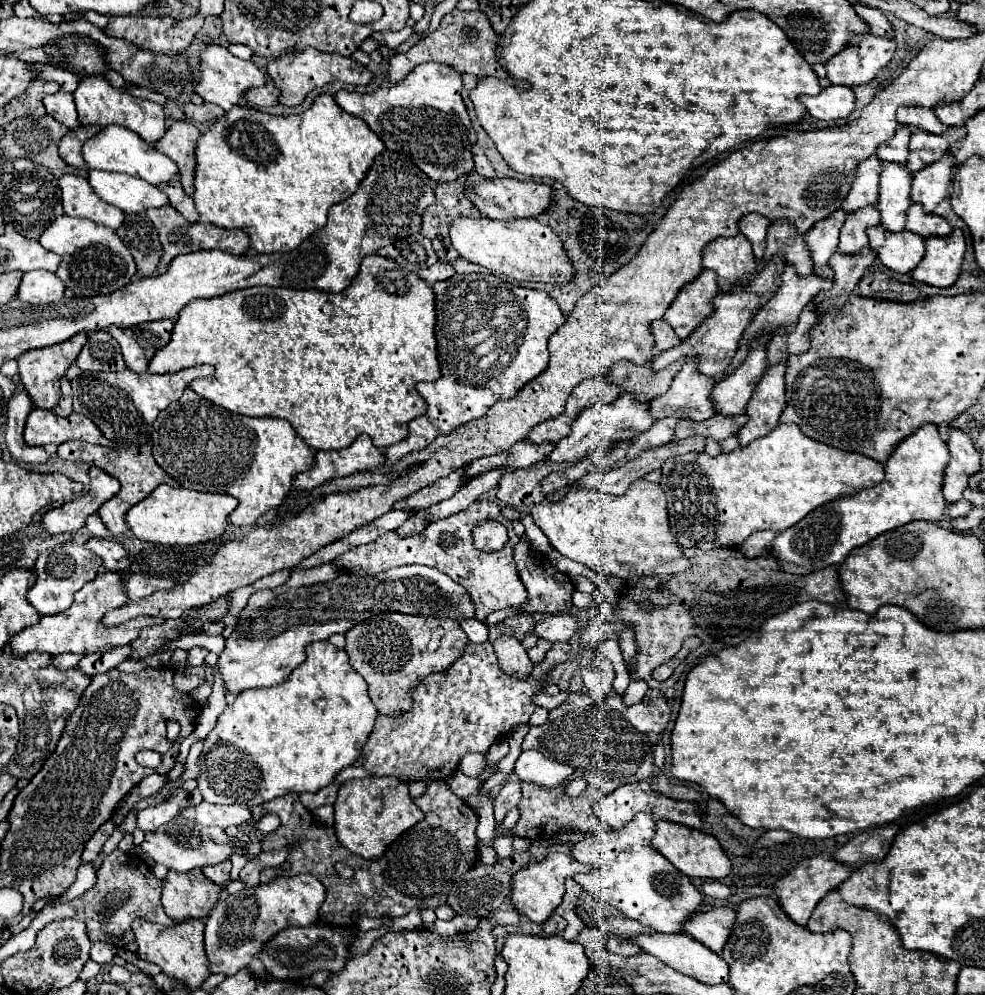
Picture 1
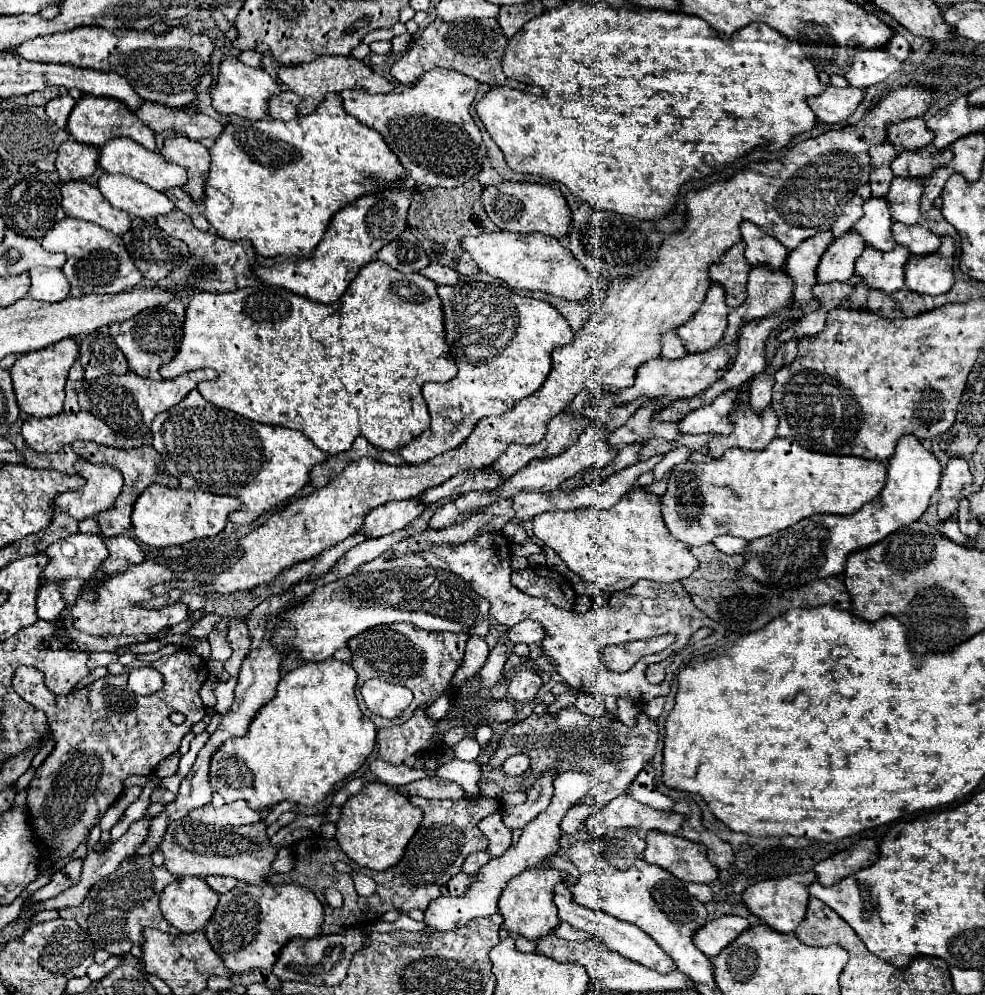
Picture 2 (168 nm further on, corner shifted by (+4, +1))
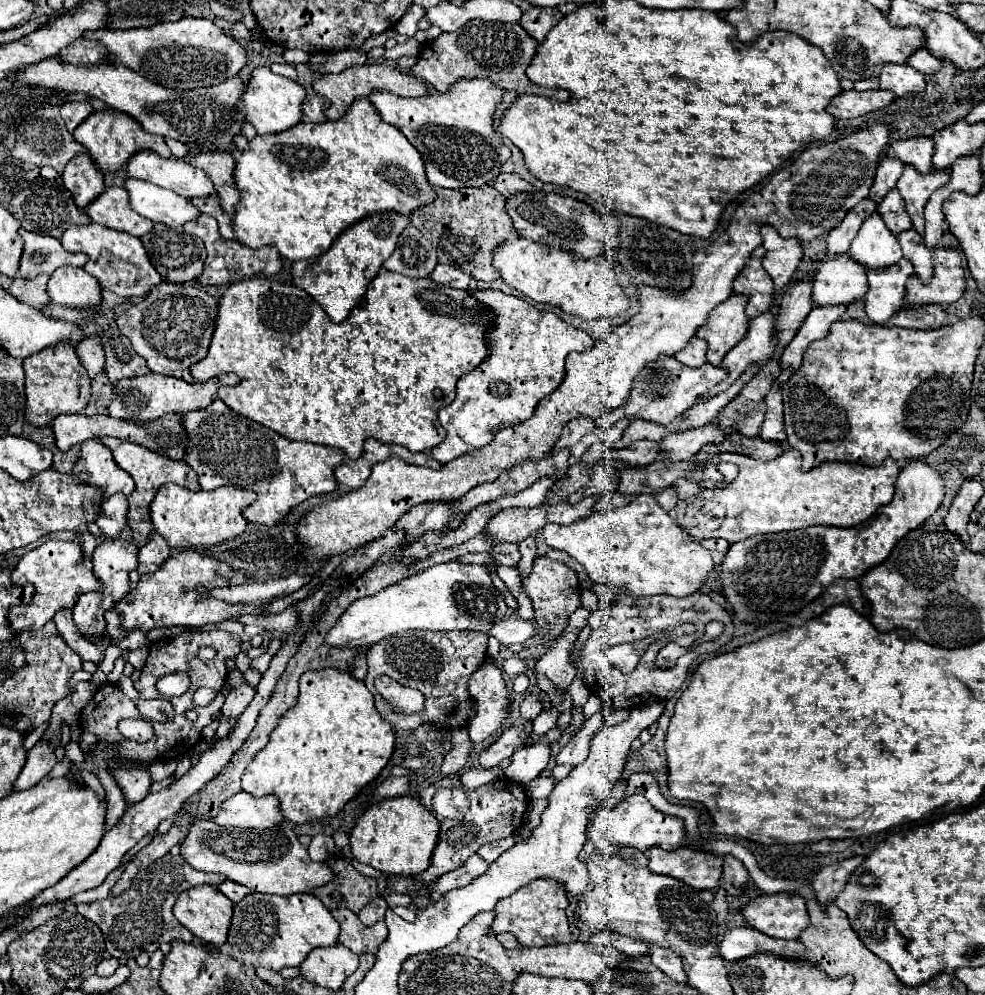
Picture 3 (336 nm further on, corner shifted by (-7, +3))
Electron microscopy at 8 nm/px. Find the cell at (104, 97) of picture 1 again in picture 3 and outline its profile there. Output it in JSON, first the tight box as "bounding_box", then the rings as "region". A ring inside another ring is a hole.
{"bounding_box":[73,110,171,172],"region":[[[107,110],[107,112],[95,112],[91,118],[87,118],[87,122],[83,122],[81,126],[75,128],[73,132],[73,138],[83,144],[89,152],[89,156],[93,158],[97,170],[101,172],[117,172],[121,170],[121,166],[137,152],[141,150],[155,150],[159,156],[163,158],[169,158],[171,156],[171,150],[169,146],[165,144],[163,138],[159,136],[151,136],[147,134],[139,122],[131,120],[127,114],[123,112],[115,112],[115,110]]]}

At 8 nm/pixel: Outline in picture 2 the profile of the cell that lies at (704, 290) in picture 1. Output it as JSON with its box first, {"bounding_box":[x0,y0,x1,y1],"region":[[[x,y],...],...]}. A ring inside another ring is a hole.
{"bounding_box":[676,282,728,352],"region":[[[714,282],[704,302],[700,304],[698,312],[686,324],[678,326],[676,334],[688,352],[714,348],[722,340],[726,328],[726,316],[728,308],[722,296],[722,288],[718,282]]]}

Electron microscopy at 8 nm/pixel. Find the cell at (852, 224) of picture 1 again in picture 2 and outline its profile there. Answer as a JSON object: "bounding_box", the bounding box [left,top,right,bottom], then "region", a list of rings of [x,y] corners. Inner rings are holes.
{"bounding_box":[818,230,864,282],"region":[[[850,230],[848,234],[836,238],[824,252],[818,264],[818,282],[846,282],[854,274],[854,262],[864,250],[864,240],[860,234]]]}

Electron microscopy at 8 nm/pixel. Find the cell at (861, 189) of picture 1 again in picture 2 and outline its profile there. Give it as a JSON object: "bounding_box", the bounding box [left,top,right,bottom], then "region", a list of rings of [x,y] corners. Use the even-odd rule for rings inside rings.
{"bounding_box":[832,184,870,238],"region":[[[864,184],[864,186],[860,186],[860,188],[856,190],[854,198],[844,206],[842,216],[840,216],[840,218],[836,220],[836,224],[832,226],[832,232],[834,232],[836,238],[842,236],[842,234],[846,234],[848,230],[852,230],[852,226],[856,224],[856,220],[860,220],[860,216],[864,216],[862,204],[864,204],[864,200],[866,200],[868,196],[870,196],[870,184]]]}

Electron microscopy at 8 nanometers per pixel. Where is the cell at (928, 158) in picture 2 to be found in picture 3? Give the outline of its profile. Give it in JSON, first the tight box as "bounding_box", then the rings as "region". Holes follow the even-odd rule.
{"bounding_box":[897,166,949,234],"region":[[[905,166],[903,176],[897,180],[897,190],[905,202],[905,210],[913,222],[913,230],[923,234],[925,218],[923,218],[923,208],[927,204],[927,198],[941,186],[947,184],[949,172],[947,174],[915,174],[911,166]]]}

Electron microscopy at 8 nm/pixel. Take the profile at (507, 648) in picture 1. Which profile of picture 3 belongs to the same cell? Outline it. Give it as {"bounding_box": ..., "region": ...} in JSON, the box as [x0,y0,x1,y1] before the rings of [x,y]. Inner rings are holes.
{"bounding_box":[521,694,543,722],"region":[[[525,694],[525,700],[521,702],[521,718],[531,722],[531,720],[535,720],[539,716],[541,710],[543,710],[541,700],[535,694]]]}

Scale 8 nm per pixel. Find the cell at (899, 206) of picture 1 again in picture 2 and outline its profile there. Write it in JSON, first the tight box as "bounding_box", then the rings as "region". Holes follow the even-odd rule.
{"bounding_box":[854,198,896,250],"region":[[[868,198],[864,202],[864,216],[854,224],[854,230],[868,246],[878,250],[892,250],[896,242],[892,236],[892,214],[888,198]]]}

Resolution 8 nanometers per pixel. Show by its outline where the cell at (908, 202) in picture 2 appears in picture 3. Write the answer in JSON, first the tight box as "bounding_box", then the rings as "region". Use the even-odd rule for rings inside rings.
{"bounding_box":[877,190,911,234],"region":[[[891,190],[877,206],[877,214],[883,218],[885,226],[891,234],[901,234],[903,230],[911,228],[911,218],[903,210],[903,200],[899,198],[899,190]]]}

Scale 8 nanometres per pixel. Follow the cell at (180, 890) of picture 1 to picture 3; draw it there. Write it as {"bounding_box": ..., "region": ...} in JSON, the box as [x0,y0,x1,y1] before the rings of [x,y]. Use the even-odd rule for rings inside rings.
{"bounding_box":[173,886,233,948],"region":[[[195,886],[179,894],[173,914],[201,942],[221,948],[227,942],[233,902],[215,886]]]}

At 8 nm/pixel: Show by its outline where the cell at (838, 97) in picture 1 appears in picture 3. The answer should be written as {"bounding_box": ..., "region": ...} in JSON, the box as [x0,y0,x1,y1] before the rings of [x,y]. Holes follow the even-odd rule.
{"bounding_box":[827,90,897,120],"region":[[[849,90],[849,92],[841,92],[835,100],[831,100],[827,112],[835,118],[851,120],[869,112],[877,112],[885,106],[891,106],[895,98],[897,96],[891,90],[869,90],[869,92]]]}

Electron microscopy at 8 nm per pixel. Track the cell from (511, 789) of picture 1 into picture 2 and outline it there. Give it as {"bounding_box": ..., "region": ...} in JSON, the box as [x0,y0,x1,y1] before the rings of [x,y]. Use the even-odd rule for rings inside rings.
{"bounding_box":[480,812,510,856],"region":[[[500,812],[490,814],[480,822],[480,832],[488,838],[488,850],[492,856],[502,856],[510,848],[510,830],[502,824]]]}

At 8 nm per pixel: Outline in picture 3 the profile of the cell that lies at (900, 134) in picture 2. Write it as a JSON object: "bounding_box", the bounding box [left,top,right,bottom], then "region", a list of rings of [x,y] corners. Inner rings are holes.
{"bounding_box":[887,138,935,174],"region":[[[907,138],[893,142],[887,150],[887,156],[901,160],[907,166],[913,166],[921,174],[927,174],[931,170],[933,150],[935,144],[931,142],[931,138]]]}

